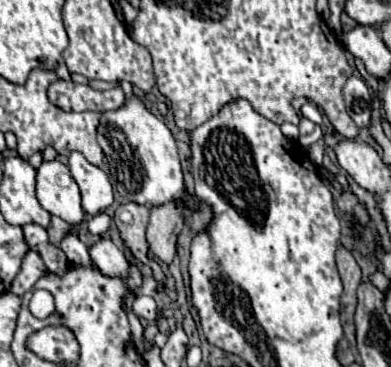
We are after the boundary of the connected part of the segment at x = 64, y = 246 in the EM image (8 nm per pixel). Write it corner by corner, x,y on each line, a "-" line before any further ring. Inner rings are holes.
75,232
65,234
65,238
61,240
61,250
65,252
65,256
71,264
85,264
85,262
93,264
91,256
87,252
87,246
79,240
79,236

